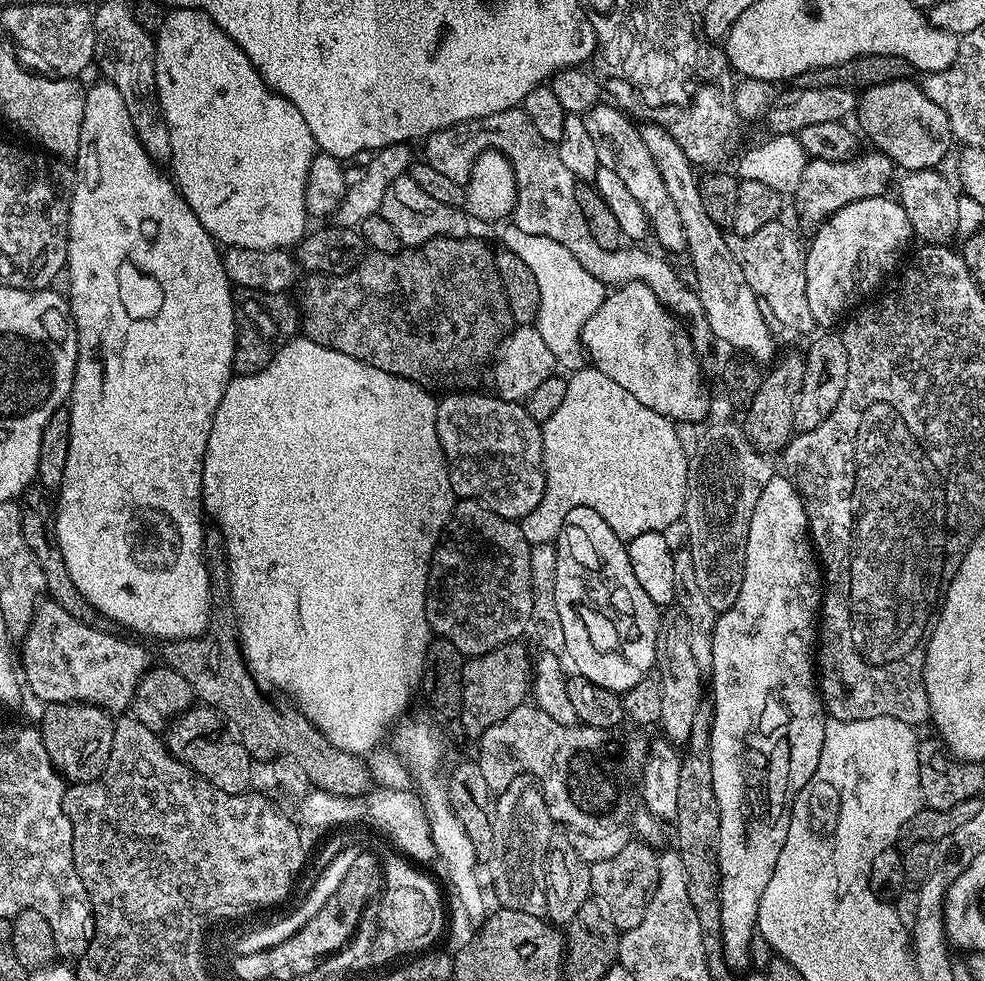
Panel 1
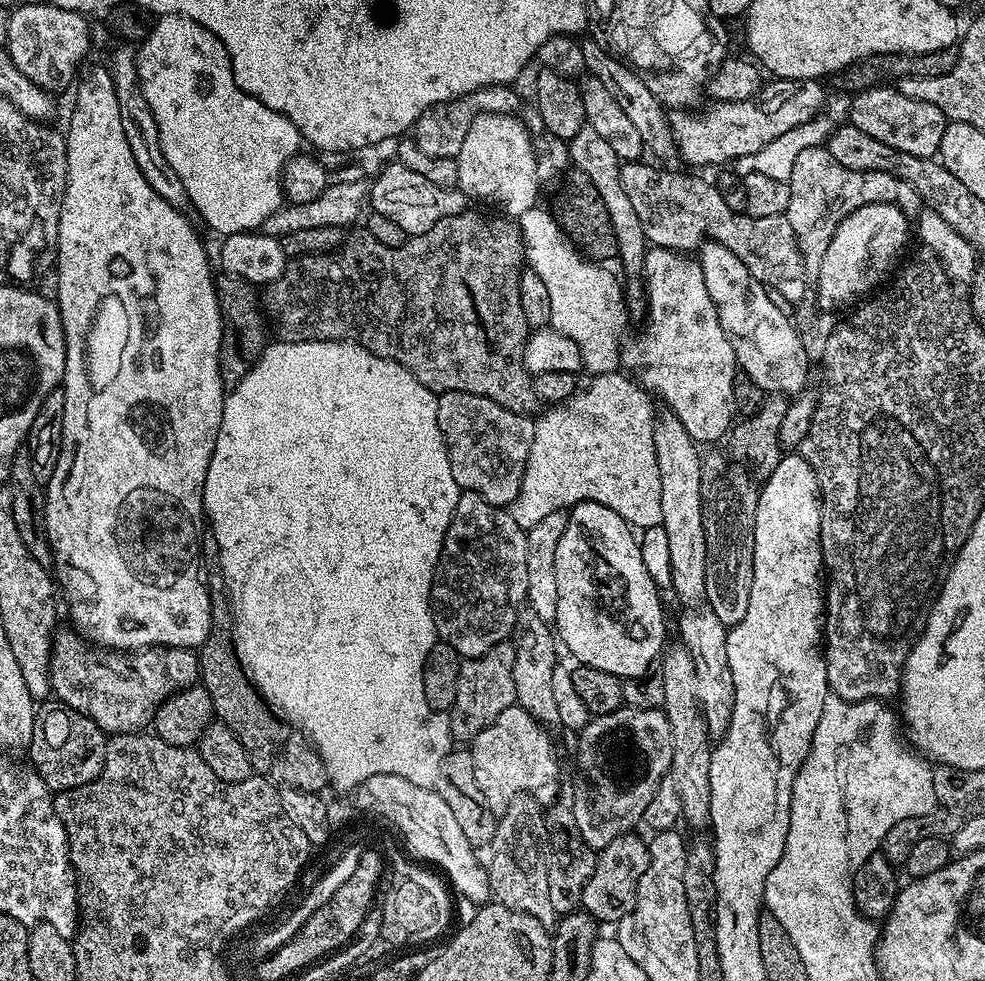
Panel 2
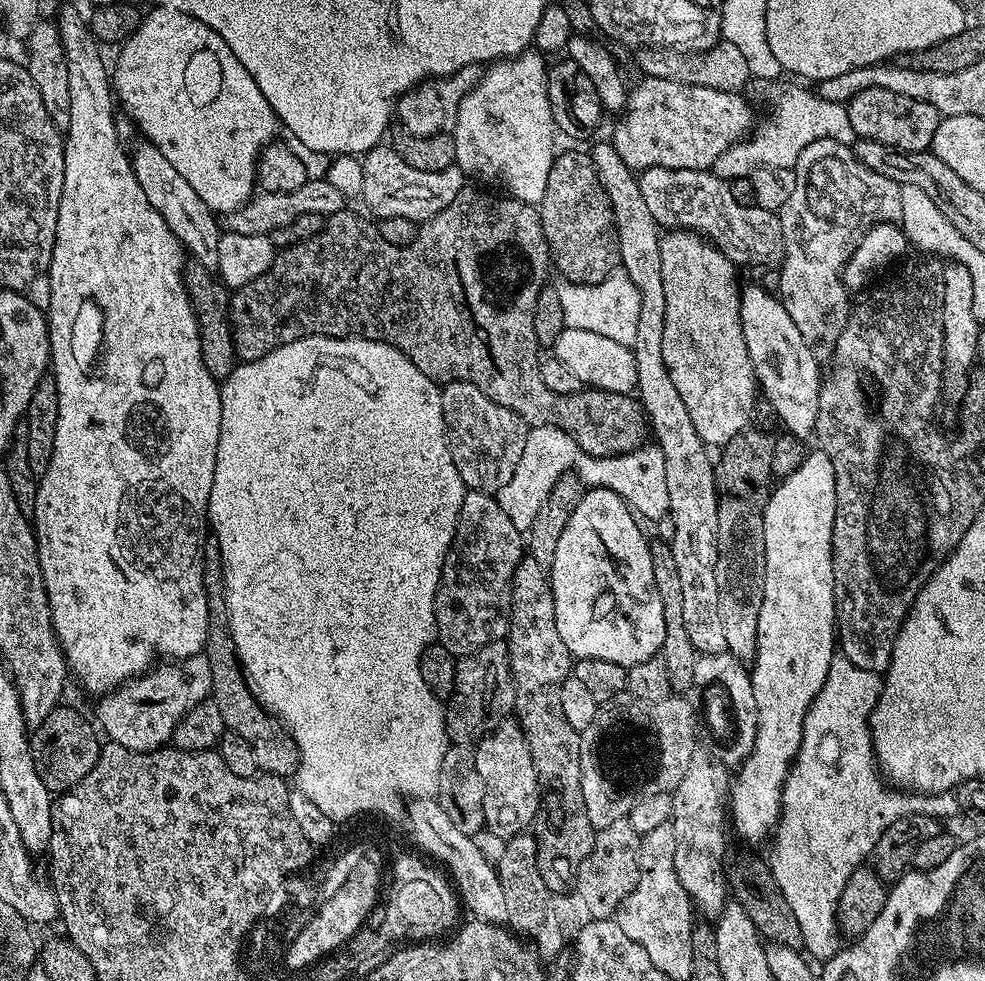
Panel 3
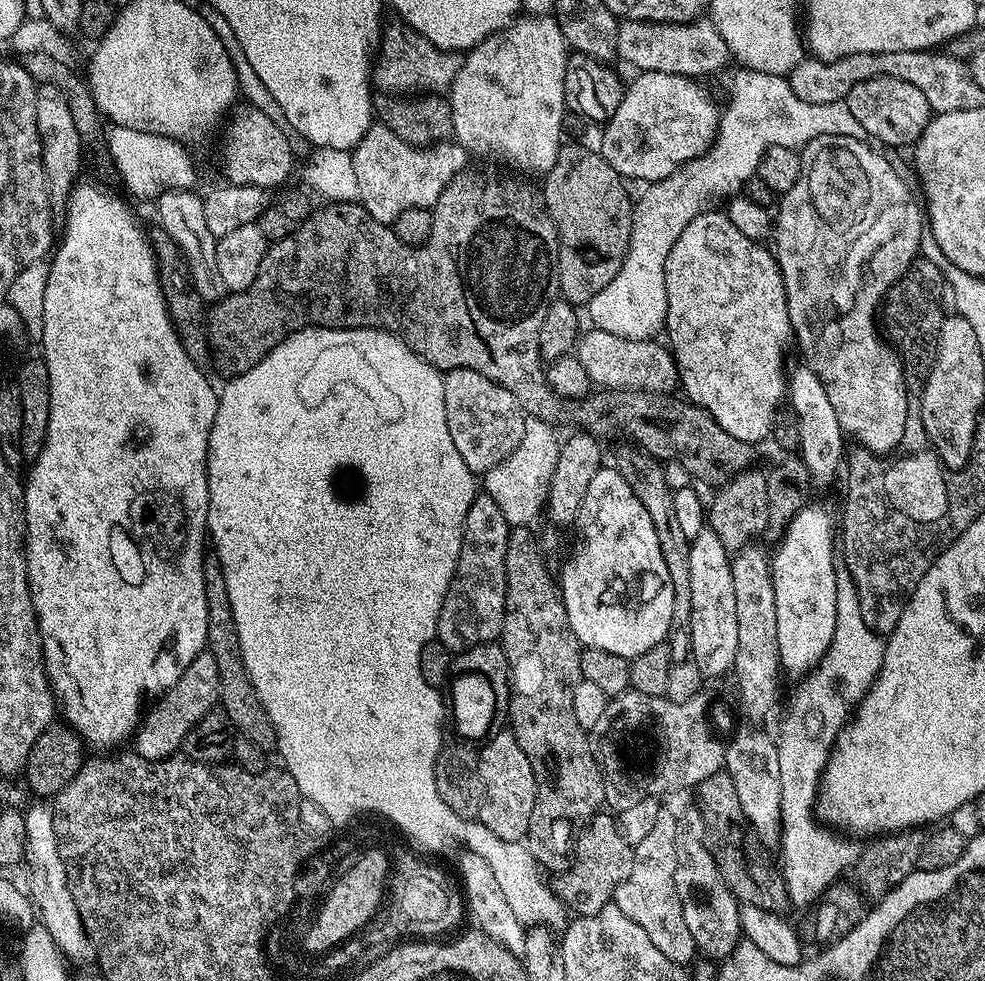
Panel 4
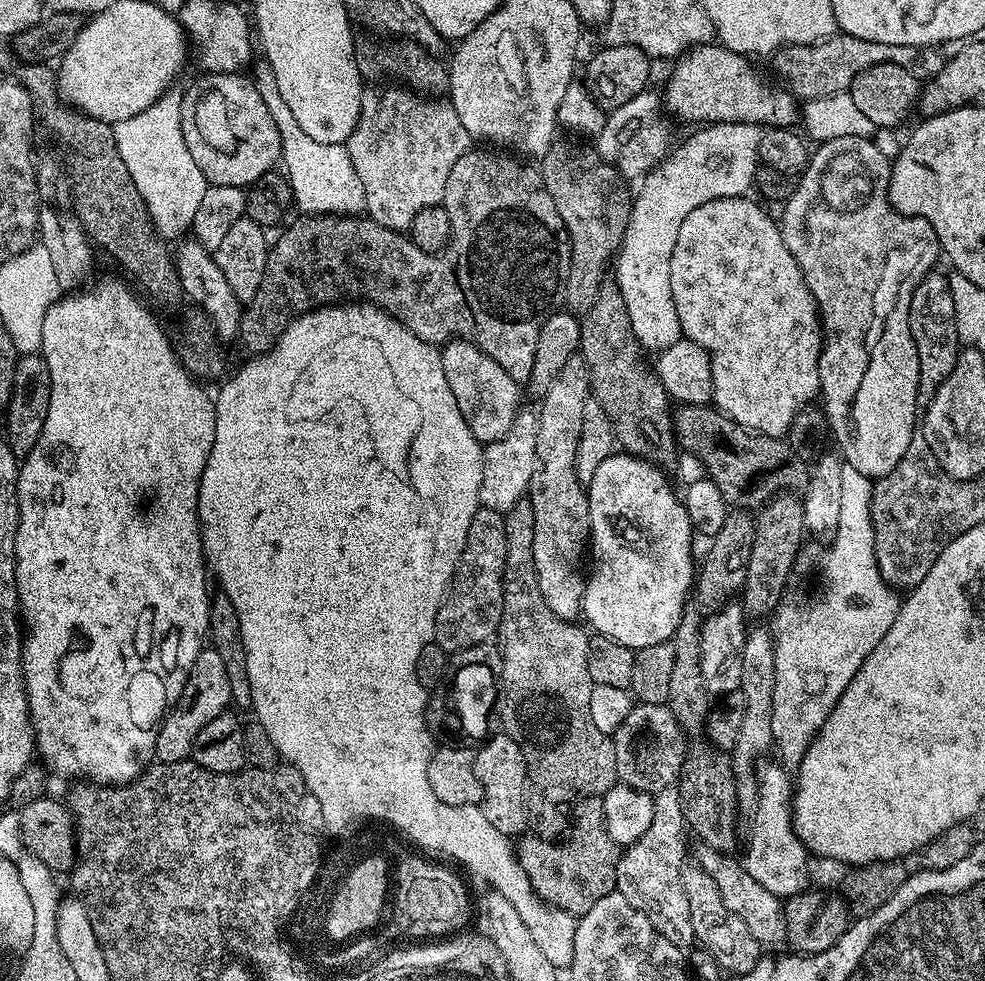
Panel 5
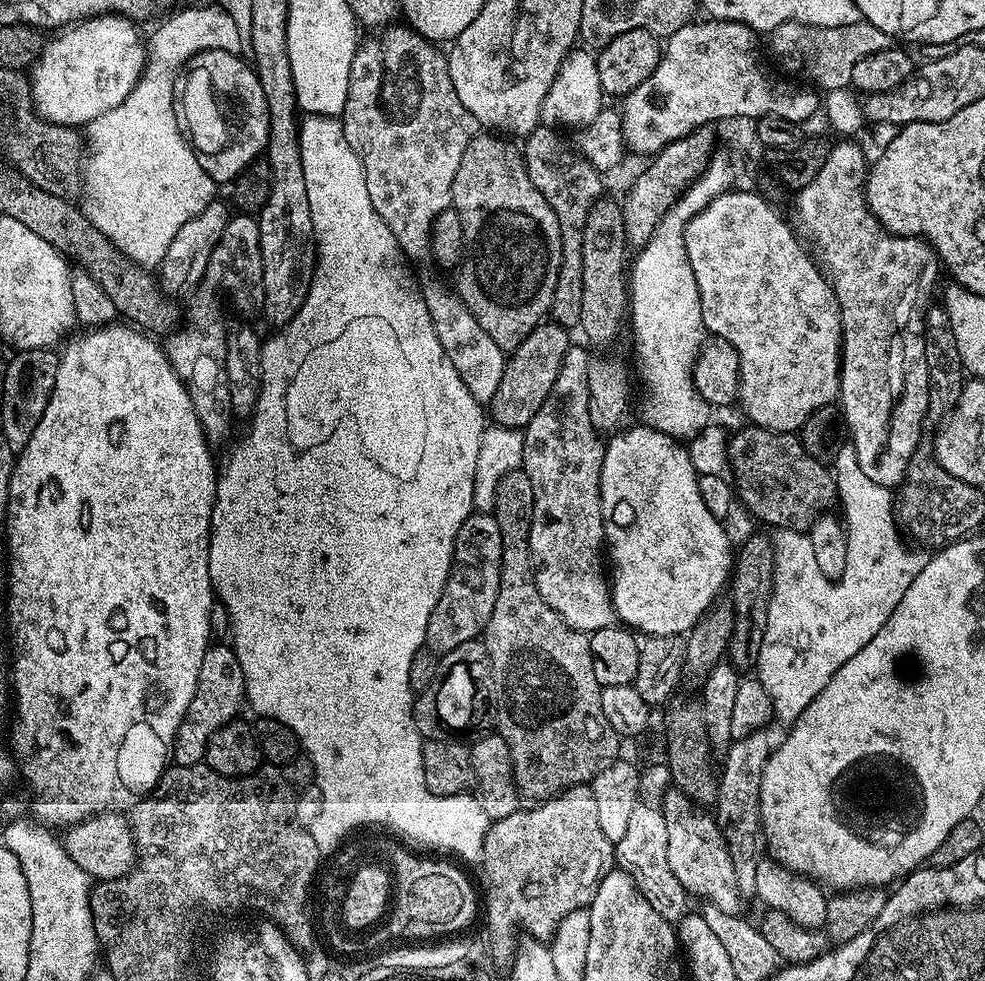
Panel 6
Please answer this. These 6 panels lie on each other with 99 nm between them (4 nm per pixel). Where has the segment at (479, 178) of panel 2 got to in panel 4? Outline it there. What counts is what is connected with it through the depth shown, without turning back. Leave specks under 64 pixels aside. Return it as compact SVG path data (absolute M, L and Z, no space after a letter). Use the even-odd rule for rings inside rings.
M529 14L521 15L512 21L508 27L502 29L501 32L495 32L492 36L488 36L475 48L471 49L464 56L462 62L462 70L458 70L458 74L454 78L450 89L450 103L452 105L452 136L455 143L461 144L469 154L476 156L489 156L492 160L497 160L500 164L505 164L508 169L516 174L524 174L520 172L533 172L537 178L543 177L550 170L550 166L554 166L554 162L558 158L558 150L562 143L560 131L564 128L564 112L566 113L566 105L564 103L564 87L566 86L566 70L568 69L568 58L570 49L566 38L560 29L559 19L553 18L551 15L533 16Z

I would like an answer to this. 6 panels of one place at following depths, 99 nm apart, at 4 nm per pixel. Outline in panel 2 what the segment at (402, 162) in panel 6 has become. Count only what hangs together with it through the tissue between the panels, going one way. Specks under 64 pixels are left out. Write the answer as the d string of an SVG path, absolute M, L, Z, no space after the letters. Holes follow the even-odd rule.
M385 163L382 170L380 177L370 186L371 211L382 214L382 218L390 218L390 222L402 226L408 236L420 236L442 218L458 215L469 207L470 201L459 187L434 186L434 182L422 178L422 174L414 174L414 170L410 170L405 164Z

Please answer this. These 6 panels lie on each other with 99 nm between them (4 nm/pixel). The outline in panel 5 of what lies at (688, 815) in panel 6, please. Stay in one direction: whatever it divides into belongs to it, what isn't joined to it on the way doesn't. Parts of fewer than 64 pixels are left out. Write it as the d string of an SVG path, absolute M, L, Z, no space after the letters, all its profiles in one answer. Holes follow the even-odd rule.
M707 846L698 848L694 856L695 863L699 864L702 870L706 870L710 878L714 878L714 886L718 886L718 894L722 894L722 902L726 902L726 906L730 906L730 910L738 914L742 922L746 922L750 934L754 934L756 941L762 946L780 943L783 945L788 935L781 897L770 894L759 882L754 882L754 878L746 874L743 863L739 859L729 858L725 853L716 852Z

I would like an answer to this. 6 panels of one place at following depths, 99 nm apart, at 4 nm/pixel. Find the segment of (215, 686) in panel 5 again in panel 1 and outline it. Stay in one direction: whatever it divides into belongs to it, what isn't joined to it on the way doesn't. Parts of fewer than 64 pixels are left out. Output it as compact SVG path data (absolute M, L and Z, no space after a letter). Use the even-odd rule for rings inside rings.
M49 599L37 608L22 644L23 683L27 691L29 688L45 705L75 702L93 704L109 714L123 713L131 705L134 690L150 667L148 652L142 645L111 636L100 626L84 624Z

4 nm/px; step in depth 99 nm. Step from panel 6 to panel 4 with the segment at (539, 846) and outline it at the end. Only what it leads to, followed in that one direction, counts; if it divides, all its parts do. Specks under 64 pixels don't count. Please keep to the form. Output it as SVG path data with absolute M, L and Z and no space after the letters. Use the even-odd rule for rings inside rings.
M601 810L588 821L587 828L577 835L572 862L565 872L555 877L554 891L565 909L572 911L573 908L576 916L598 914L598 910L613 903L618 886L630 878L633 866L633 844L624 837L617 817Z

